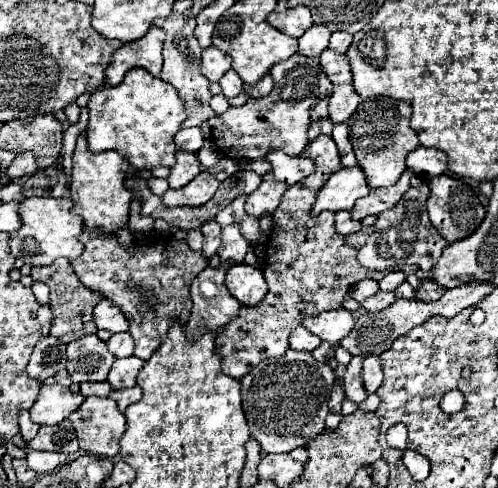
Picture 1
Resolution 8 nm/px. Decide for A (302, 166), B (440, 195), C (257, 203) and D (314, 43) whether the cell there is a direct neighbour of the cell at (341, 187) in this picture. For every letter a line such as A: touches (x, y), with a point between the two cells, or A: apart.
A: apart
B: apart
C: apart
D: apart

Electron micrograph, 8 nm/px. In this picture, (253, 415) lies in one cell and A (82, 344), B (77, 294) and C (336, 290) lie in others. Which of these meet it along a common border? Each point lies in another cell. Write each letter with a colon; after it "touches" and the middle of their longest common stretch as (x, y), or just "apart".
A: apart
B: apart
C: touches (263, 361)

